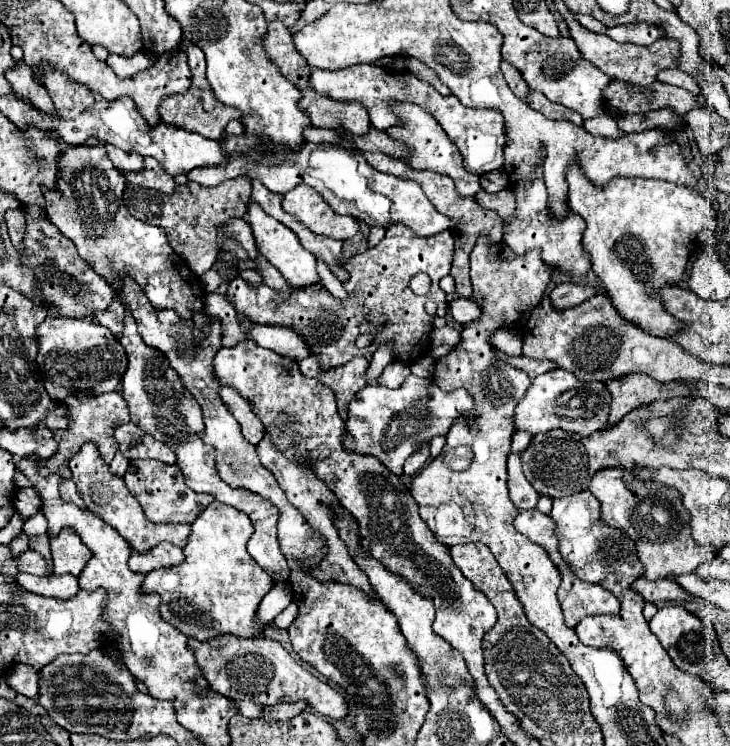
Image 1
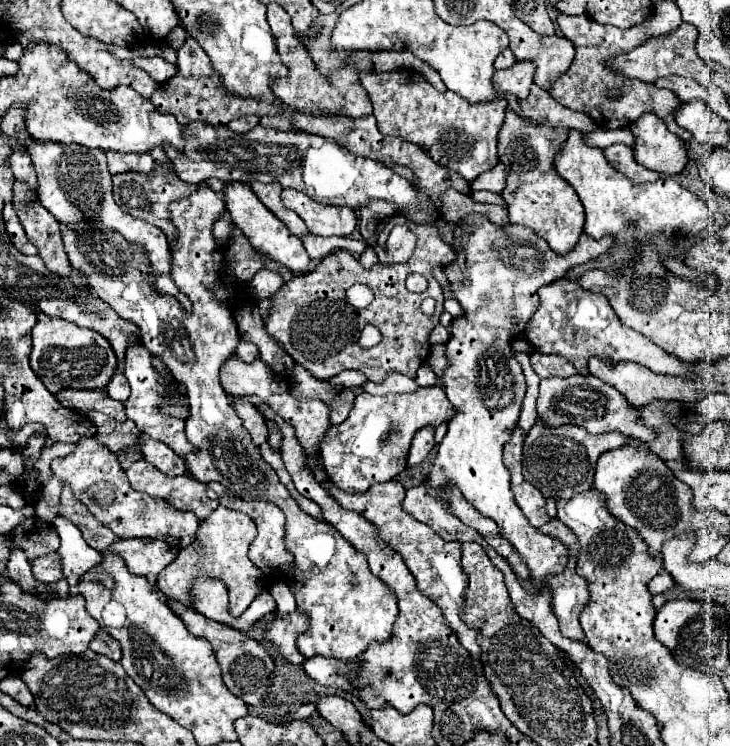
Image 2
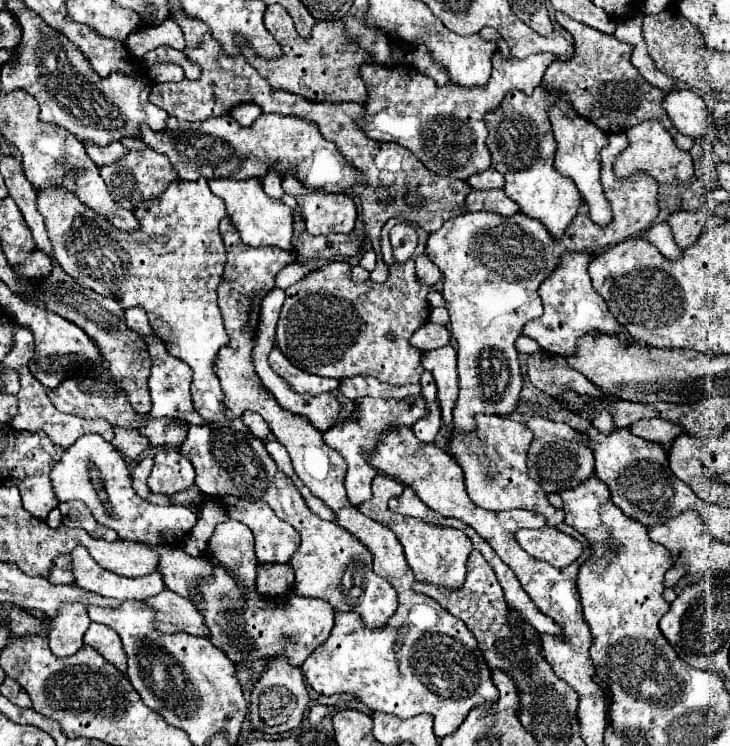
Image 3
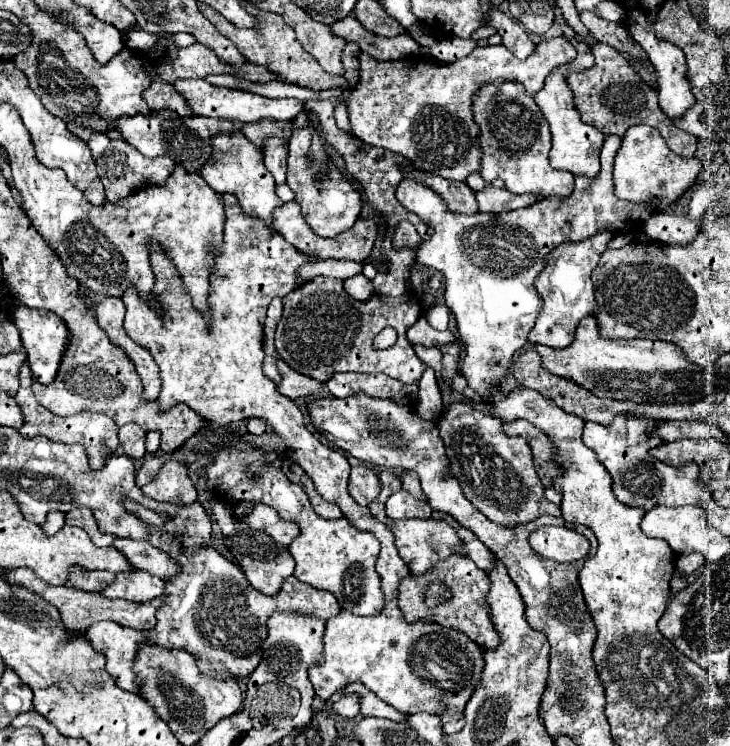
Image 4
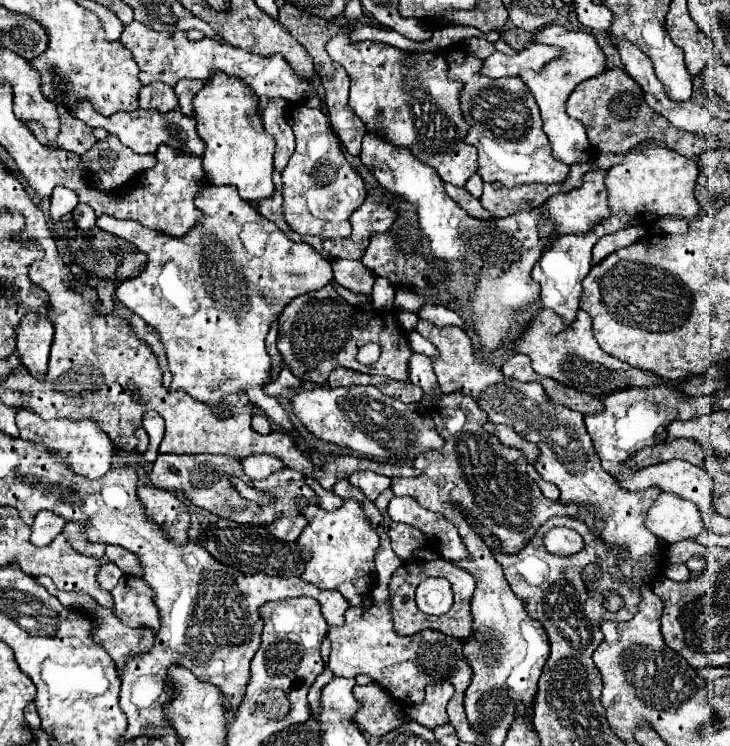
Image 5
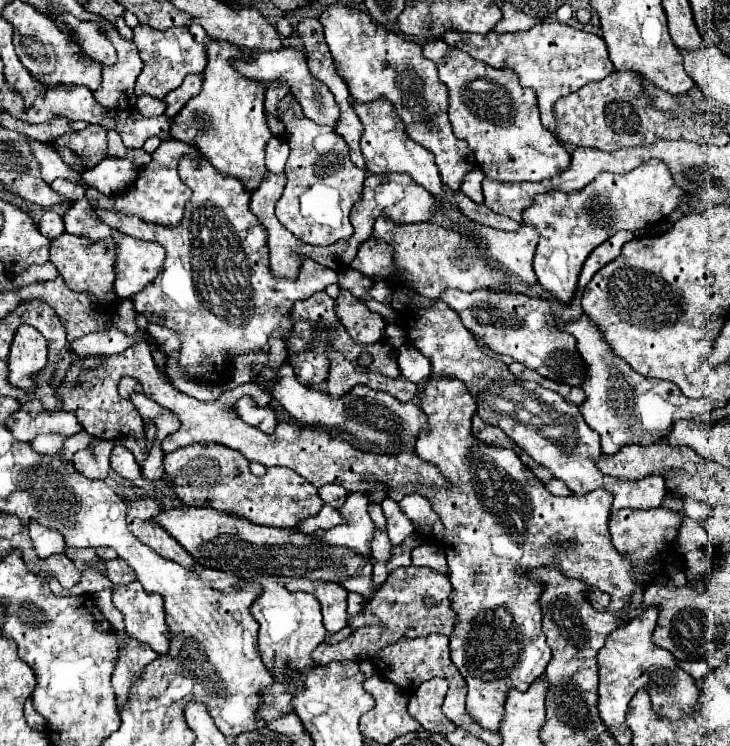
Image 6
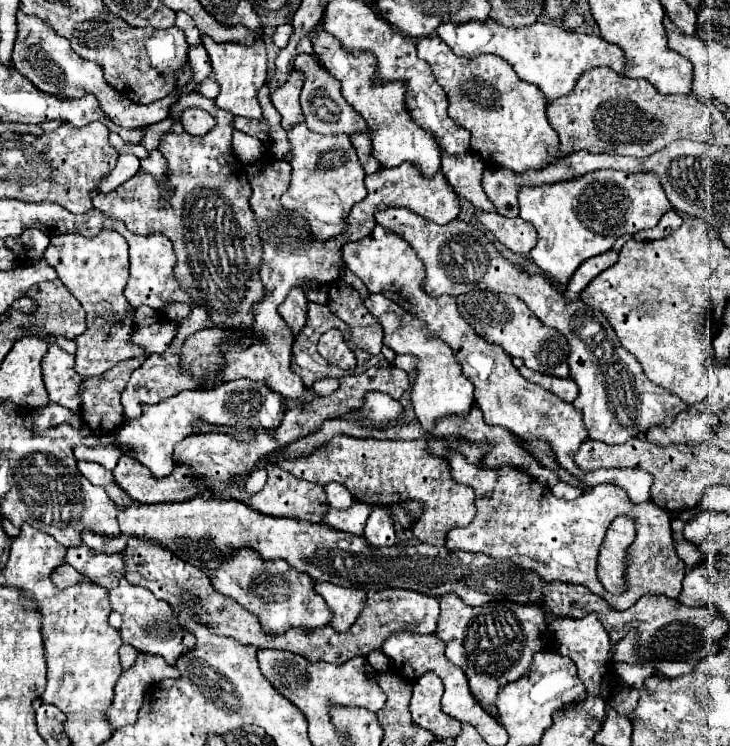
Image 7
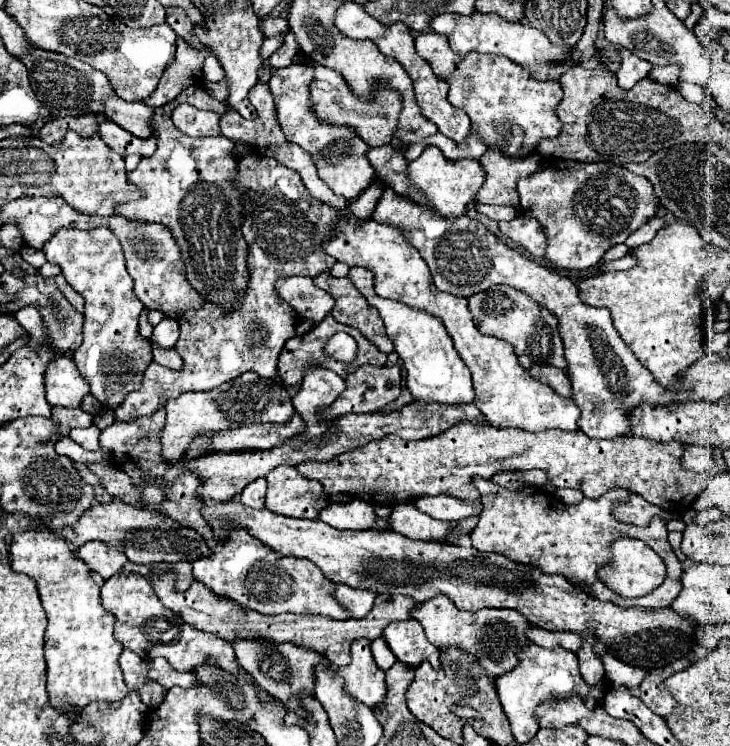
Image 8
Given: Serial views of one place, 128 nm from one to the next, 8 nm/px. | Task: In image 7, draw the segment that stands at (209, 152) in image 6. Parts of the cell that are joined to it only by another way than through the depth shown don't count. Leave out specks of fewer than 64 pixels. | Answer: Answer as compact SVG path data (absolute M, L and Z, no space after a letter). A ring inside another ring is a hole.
M258 38L252 46L244 46L244 44L234 44L234 42L226 42L226 44L216 44L216 42L204 42L204 48L212 60L212 74L214 80L220 86L220 94L216 96L216 104L218 108L232 112L234 116L244 116L250 120L260 120L262 118L262 110L258 104L258 88L262 88L266 84L266 48L264 42ZM166 118L166 120L158 122L158 124L152 124L152 126L146 130L144 138L142 138L142 146L144 146L148 152L156 150L158 144L160 144L160 138L162 138L166 132L170 132L172 124L174 124L174 118Z

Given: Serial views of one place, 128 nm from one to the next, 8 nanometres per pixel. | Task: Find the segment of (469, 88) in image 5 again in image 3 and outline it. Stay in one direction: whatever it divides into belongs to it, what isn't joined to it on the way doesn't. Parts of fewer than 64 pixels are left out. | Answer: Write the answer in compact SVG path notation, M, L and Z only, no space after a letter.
M536 86L532 96L524 96L518 90L510 92L504 102L486 116L486 126L490 130L486 144L492 152L492 168L496 168L506 178L506 196L516 200L522 214L542 222L550 236L560 240L578 214L582 196L576 184L570 178L558 174L554 168L556 140L548 120L552 102L554 98L544 86Z

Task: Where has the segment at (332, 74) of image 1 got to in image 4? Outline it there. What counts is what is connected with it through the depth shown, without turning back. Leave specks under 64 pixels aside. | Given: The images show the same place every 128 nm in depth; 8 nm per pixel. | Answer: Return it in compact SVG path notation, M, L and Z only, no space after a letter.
M558 36L558 38L542 40L534 50L534 54L530 54L526 60L514 58L502 44L478 46L472 54L452 64L436 64L436 60L424 56L410 56L394 62L376 62L364 52L358 54L358 60L360 60L360 84L348 94L348 114L350 114L352 134L370 146L382 146L386 150L392 150L396 154L414 160L414 166L426 172L440 174L442 178L448 180L464 182L472 172L480 170L480 160L482 160L482 148L478 146L480 128L472 118L474 94L490 82L516 80L524 84L528 95L534 96L542 88L544 78L554 68L576 60L576 48L564 36Z

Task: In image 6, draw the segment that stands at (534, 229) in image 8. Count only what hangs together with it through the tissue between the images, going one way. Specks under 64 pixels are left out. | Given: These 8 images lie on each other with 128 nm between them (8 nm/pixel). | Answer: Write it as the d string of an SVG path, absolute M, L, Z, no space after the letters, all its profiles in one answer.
M460 190L454 192L454 200L456 204L460 206L462 214L468 216L470 220L478 222L478 224L486 224L490 228L496 228L496 230L506 230L506 232L514 232L520 224L506 218L506 216L500 216L496 212L492 212L490 208L486 208L484 204L474 204L466 194L462 194Z

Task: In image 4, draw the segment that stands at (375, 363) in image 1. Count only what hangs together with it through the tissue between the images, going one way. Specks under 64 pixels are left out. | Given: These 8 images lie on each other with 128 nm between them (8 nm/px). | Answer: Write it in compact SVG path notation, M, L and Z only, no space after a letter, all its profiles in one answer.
M282 366L280 374L282 374L282 382L277 385L277 390L291 400L315 395L324 386L322 382L318 382L310 376L302 376L288 366Z

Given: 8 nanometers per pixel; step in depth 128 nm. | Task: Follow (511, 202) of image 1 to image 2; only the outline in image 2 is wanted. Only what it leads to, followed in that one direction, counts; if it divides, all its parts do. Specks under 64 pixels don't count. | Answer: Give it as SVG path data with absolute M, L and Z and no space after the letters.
M470 192L470 198L474 202L480 202L480 204L498 204L502 208L506 208L506 202L500 194L494 194L494 192Z

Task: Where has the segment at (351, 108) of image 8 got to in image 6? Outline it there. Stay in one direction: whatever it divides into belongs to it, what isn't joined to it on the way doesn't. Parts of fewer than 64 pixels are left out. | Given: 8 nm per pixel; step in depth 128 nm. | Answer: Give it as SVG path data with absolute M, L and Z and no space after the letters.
M282 48L282 50L276 50L276 52L258 52L258 54L248 56L248 60L244 60L244 58L234 58L232 66L234 66L242 76L246 76L248 80L254 80L254 82L258 82L258 84L264 84L266 88L268 88L270 84L274 84L274 86L278 86L278 84L280 84L280 86L288 86L290 92L292 92L292 96L300 102L304 114L306 114L310 120L314 120L316 124L328 124L328 126L334 126L334 124L336 124L338 114L340 114L338 104L334 102L334 96L332 96L332 92L326 88L326 84L318 82L318 80L310 74L310 70L308 70L308 66L306 66L306 58L304 58L304 54L302 54L300 50Z

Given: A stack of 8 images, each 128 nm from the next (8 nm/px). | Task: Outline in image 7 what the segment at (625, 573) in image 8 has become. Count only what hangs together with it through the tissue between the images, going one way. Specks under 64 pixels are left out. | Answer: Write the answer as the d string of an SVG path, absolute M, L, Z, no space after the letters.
M630 514L616 516L612 526L608 528L606 542L602 544L600 562L598 562L598 578L608 592L624 590L624 554L626 548L636 538L636 520Z

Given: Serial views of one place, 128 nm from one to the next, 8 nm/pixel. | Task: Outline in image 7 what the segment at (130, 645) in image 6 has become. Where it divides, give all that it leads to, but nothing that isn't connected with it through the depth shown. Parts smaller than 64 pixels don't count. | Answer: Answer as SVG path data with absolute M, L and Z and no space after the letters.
M140 652L134 666L130 666L118 678L114 688L114 702L106 714L110 724L118 730L126 724L134 724L138 718L138 710L142 706L142 698L152 684L164 678L178 678L180 672L166 664L162 656Z

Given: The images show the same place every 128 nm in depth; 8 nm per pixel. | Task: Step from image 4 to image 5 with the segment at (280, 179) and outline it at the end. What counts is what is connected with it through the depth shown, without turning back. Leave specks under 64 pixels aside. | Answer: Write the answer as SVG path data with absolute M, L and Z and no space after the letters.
M274 100L272 104L268 104L268 108L262 112L262 122L264 122L264 130L274 138L276 142L276 152L274 152L274 168L278 172L282 172L288 164L288 158L294 152L294 134L292 128L286 124L284 120L284 110L280 110L284 100Z

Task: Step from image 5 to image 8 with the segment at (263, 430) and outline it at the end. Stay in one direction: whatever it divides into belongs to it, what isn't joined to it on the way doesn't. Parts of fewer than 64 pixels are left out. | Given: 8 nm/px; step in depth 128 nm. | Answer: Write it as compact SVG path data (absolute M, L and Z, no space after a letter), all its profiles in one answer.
M246 372L230 380L230 384L220 384L208 392L184 392L178 398L168 400L164 410L166 424L158 432L158 440L162 444L162 460L166 460L166 464L176 464L188 450L192 438L202 432L230 430L256 422L284 424L294 414L294 406L286 388L274 380L262 380L262 376L256 376L254 372Z

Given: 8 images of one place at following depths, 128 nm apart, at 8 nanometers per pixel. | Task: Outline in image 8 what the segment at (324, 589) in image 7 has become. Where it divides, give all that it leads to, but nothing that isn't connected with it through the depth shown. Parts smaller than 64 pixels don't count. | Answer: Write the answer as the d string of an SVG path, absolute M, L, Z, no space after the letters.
M336 586L334 598L344 610L350 612L350 618L362 618L372 610L376 594L370 590L356 590L350 586Z

